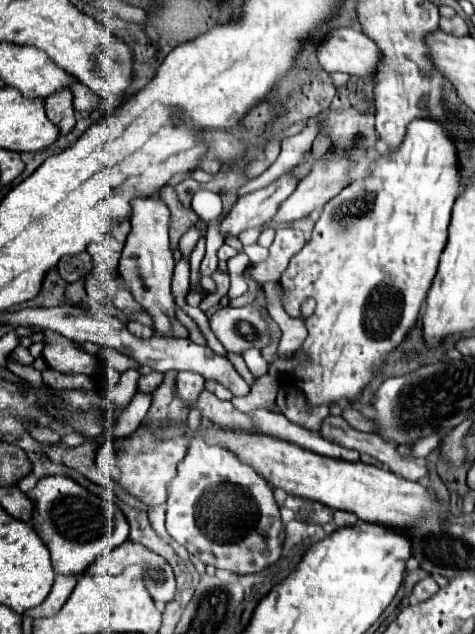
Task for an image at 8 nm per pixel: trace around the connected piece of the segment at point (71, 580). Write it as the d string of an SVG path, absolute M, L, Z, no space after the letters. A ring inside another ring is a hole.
M55 576L55 584L49 592L49 598L41 606L35 606L33 610L27 610L25 614L33 618L45 618L45 616L57 614L67 602L67 598L71 596L75 586L77 586L77 576Z

